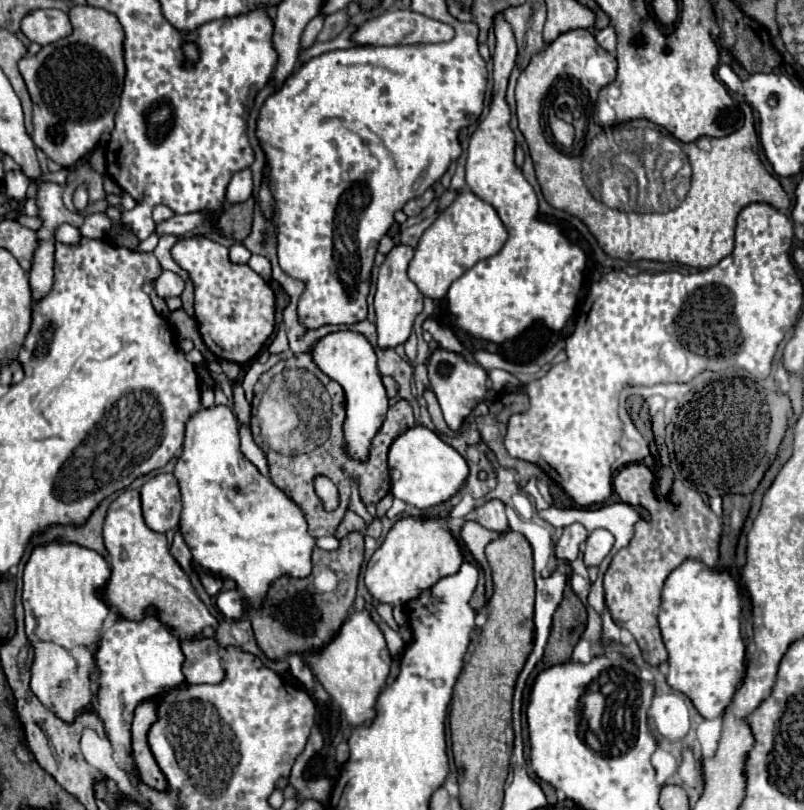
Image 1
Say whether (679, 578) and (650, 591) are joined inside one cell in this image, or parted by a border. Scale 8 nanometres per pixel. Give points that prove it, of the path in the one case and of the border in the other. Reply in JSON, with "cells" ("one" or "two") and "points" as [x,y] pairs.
{"cells":"two","points":[[664,644],[658,623],[658,613],[661,605],[661,592],[670,573],[687,560],[698,560],[708,569],[717,569]]}

